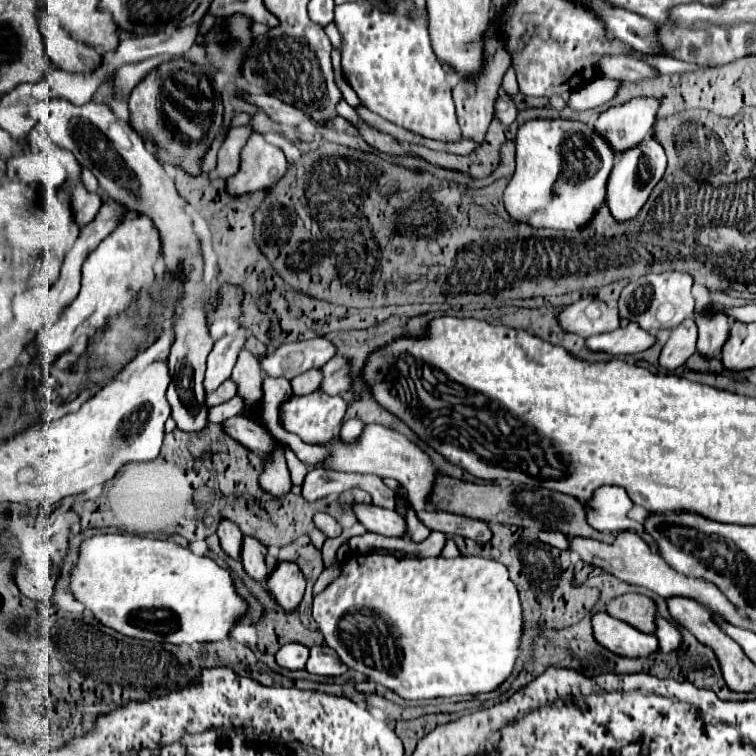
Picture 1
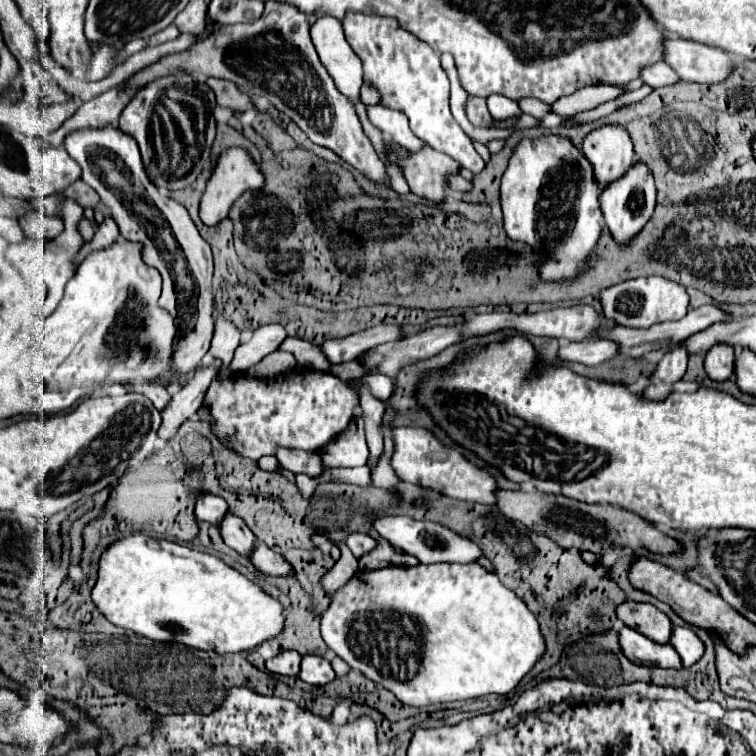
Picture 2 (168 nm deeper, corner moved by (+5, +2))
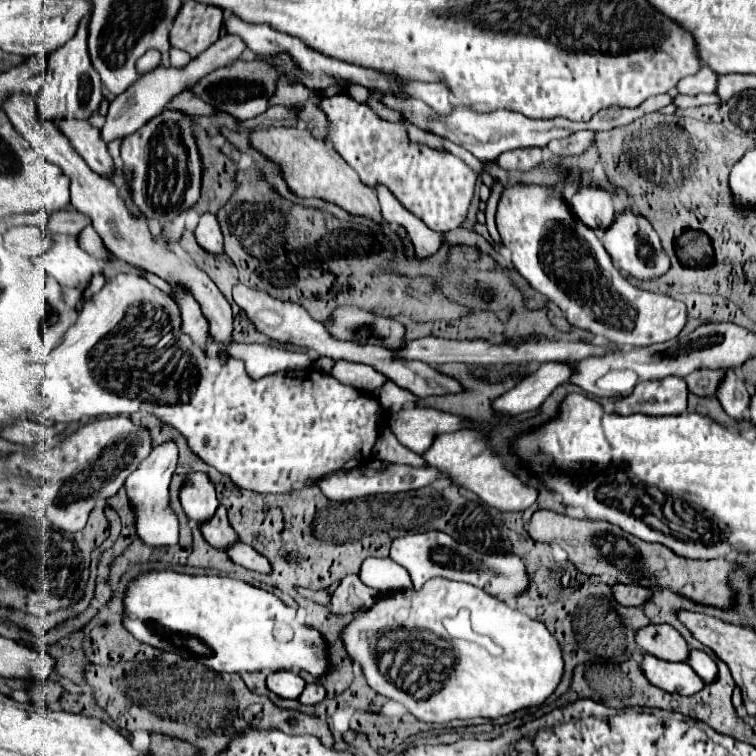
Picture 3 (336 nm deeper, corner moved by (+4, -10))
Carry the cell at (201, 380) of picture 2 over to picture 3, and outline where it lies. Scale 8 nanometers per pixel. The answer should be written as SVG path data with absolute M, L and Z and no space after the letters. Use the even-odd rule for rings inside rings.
M166 442L150 452L150 456L128 476L126 480L126 494L130 508L134 512L134 528L138 538L150 548L164 548L178 544L178 518L176 512L170 508L168 484L170 476L176 468L178 448L174 442Z

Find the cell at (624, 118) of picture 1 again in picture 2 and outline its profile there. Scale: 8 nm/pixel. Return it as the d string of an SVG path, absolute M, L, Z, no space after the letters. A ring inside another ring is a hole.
M605 124L591 130L585 136L583 152L591 158L595 168L595 180L605 186L617 180L633 164L633 140L629 132L619 124Z

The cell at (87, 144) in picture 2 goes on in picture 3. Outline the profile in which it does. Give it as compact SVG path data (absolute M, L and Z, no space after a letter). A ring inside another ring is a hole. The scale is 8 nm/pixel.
M174 288L174 292L176 292L180 312L182 312L184 332L188 332L192 336L192 340L196 340L196 344L206 348L210 342L208 340L208 322L204 320L200 306L194 300L188 300L188 296L184 296L184 292L180 292L180 288Z

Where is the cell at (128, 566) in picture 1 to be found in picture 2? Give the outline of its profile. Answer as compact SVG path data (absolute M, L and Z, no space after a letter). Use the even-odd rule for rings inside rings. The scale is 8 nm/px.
M131 534L115 540L99 558L97 582L91 590L91 600L97 610L115 626L159 642L179 642L199 650L243 652L269 640L283 628L283 608L267 596L257 584L229 568L217 556L181 546L169 540L157 540L143 534Z

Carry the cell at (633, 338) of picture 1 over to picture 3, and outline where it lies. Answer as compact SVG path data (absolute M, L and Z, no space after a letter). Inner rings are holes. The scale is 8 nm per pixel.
M544 362L540 364L540 372L532 372L532 376L526 376L512 390L496 398L492 402L492 410L510 416L536 410L544 404L546 396L552 394L552 390L564 384L566 380L568 380L568 368L564 368L564 364Z

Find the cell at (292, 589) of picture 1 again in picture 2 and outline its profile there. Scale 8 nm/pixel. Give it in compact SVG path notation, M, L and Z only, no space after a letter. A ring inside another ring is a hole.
M257 544L255 552L251 554L253 566L269 576L293 576L293 566L277 552L271 552L265 544Z

